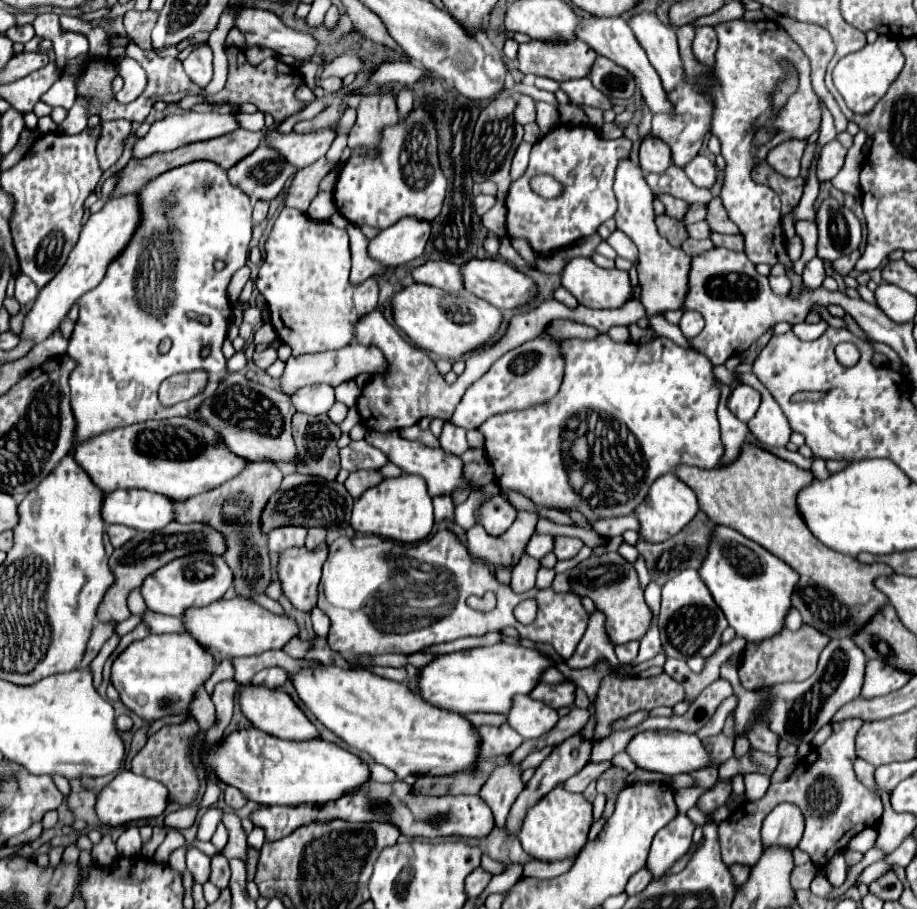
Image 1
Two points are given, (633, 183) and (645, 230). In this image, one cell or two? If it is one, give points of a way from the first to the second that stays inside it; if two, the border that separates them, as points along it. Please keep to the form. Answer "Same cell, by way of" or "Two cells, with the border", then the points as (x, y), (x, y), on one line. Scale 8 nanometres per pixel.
Same cell, by way of (640, 201), (640, 218)

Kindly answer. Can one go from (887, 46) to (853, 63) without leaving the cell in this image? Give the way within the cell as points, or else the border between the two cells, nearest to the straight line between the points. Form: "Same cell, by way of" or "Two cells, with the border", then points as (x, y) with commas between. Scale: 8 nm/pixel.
Same cell, by way of (872, 64)

